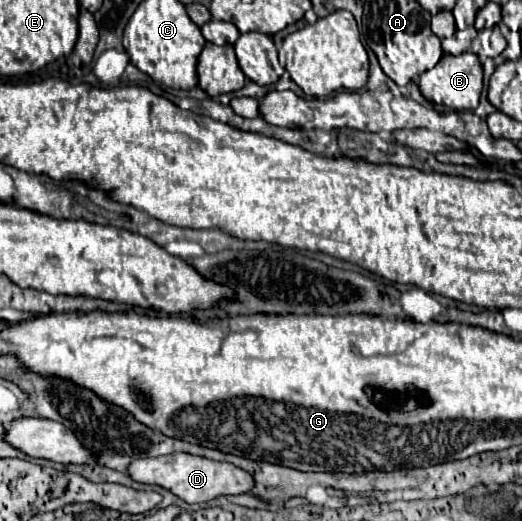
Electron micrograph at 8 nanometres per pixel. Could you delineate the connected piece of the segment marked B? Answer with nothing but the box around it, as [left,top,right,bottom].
[420,52,482,110]

